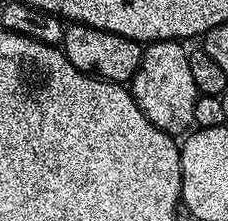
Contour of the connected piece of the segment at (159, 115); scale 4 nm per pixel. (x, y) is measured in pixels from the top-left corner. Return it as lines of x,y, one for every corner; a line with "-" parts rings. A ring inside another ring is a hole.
161,39
148,44
142,50
140,67
129,88
144,116
161,131
181,135
194,124
195,101
199,92
192,80
188,48
182,42

